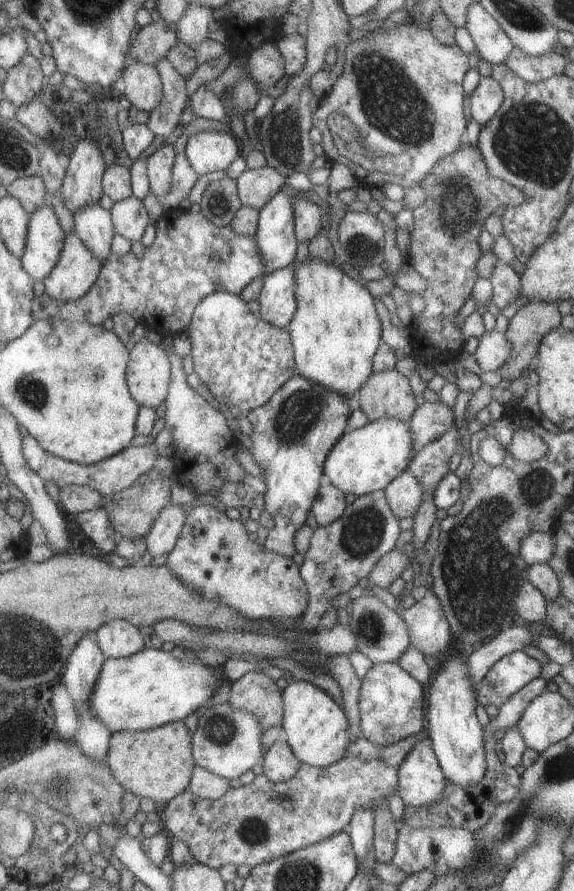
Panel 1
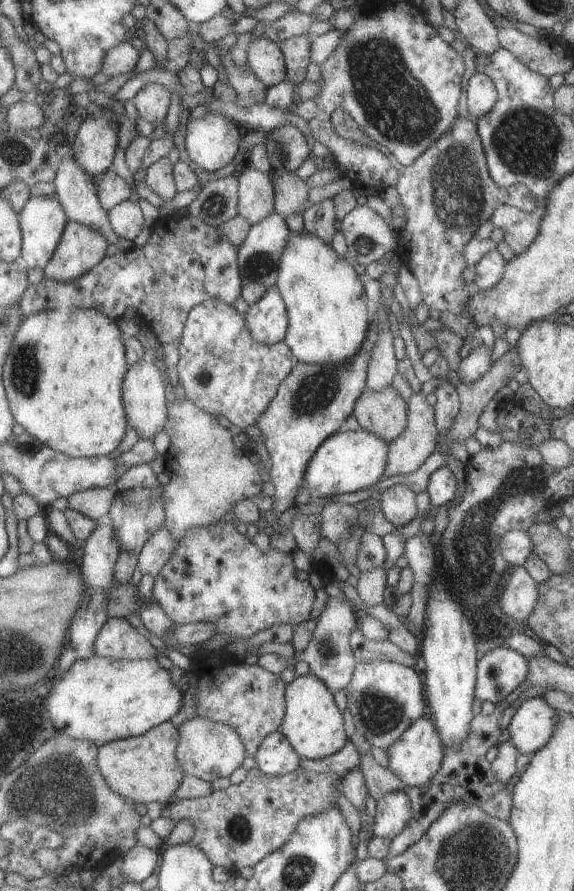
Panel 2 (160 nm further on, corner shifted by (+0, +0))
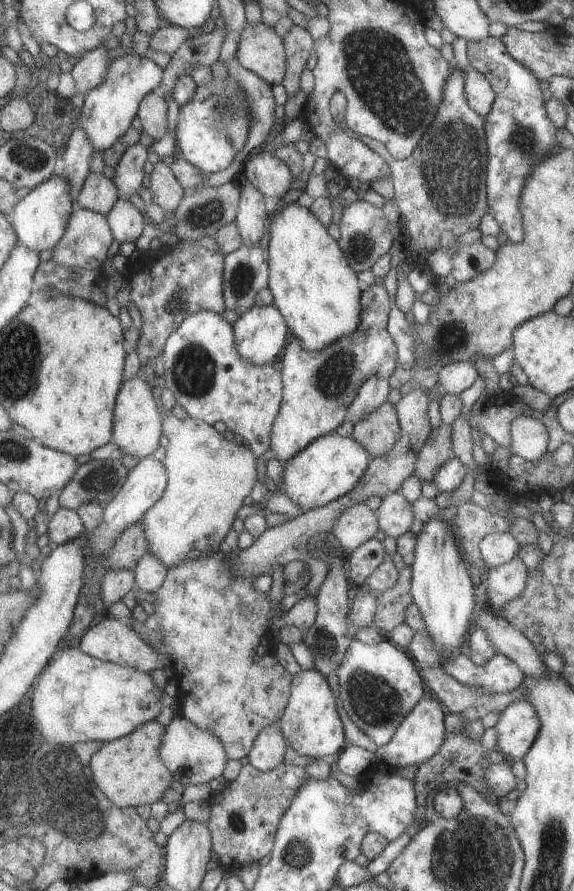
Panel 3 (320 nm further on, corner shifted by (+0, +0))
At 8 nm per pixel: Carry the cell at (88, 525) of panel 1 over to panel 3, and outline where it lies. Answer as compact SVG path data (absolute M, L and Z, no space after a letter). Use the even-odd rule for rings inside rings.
M59 506L58 511L49 516L47 534L53 545L60 545L76 539L86 532L79 511Z

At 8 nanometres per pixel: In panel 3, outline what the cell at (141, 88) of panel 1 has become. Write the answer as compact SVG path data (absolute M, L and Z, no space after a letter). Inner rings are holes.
M151 92L143 99L138 116L143 124L143 131L153 138L153 142L160 141L171 130L169 106L159 92Z

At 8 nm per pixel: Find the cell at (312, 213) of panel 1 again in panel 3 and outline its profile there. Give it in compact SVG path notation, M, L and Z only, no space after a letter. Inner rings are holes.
M257 149L245 158L243 174L265 198L281 198L291 189L293 178L287 165L280 161L272 151Z

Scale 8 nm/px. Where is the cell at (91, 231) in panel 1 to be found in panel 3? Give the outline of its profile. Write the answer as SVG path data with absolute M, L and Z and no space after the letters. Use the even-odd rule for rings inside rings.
M83 127L76 128L67 144L66 153L62 160L61 175L63 175L74 188L72 197L75 202L78 194L91 172L91 158L95 152L93 143Z

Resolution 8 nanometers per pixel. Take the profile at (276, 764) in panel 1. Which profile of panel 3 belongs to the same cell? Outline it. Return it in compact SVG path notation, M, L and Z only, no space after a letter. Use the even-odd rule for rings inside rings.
M271 723L257 734L257 738L246 756L252 767L265 772L282 764L285 750L288 747L281 727L278 723Z

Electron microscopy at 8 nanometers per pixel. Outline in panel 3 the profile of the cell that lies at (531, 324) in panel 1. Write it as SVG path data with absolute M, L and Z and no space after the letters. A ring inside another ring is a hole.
M443 421L438 428L431 429L427 440L421 445L413 465L412 474L418 480L432 482L436 470L451 457L450 425Z

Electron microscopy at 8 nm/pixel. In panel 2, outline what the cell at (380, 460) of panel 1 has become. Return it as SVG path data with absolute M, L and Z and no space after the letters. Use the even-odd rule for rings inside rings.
M338 430L325 438L316 448L306 464L305 488L316 493L317 497L333 496L333 494L349 494L371 486L381 478L386 463L386 446L377 435L366 430Z

